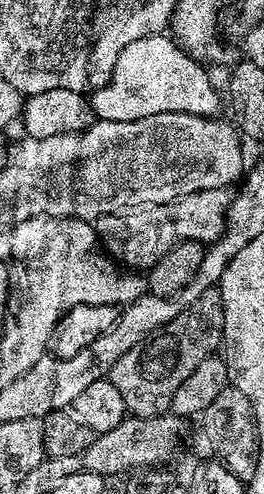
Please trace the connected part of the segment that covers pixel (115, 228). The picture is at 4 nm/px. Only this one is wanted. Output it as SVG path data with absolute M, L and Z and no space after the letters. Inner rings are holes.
M228 187L209 188L166 203L165 210L171 217L171 226L162 226L157 215L150 214L147 211L150 209L143 208L138 212L128 213L126 217L108 216L98 219L97 230L106 245L108 242L109 245L115 246L116 252L124 254L129 261L154 264L158 258L165 256L165 252L169 249L168 243L163 243L163 238L171 238L172 243L202 242L210 244L223 237L223 229L227 223L227 209L231 206L232 197L232 191Z

